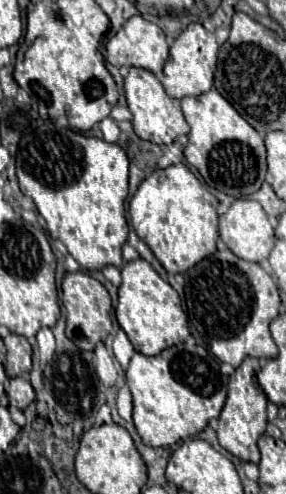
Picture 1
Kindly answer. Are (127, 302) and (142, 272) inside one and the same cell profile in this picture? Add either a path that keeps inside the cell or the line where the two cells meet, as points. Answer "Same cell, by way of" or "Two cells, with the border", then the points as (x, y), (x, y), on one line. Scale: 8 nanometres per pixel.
Same cell, by way of (133, 302), (137, 285)

